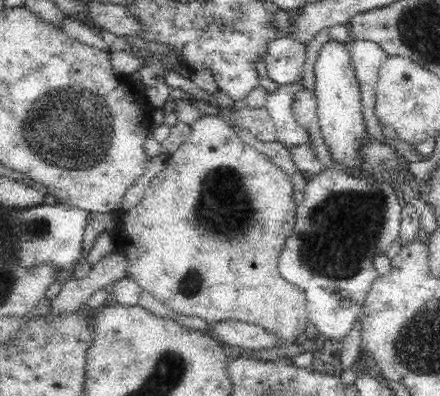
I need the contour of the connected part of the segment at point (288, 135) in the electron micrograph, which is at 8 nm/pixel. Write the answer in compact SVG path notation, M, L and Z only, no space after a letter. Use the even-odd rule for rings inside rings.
M298 78L294 83L278 85L267 97L265 108L276 128L275 139L287 148L307 143L305 129L298 125L296 118L292 115L292 105L294 105L296 93L300 93L304 89L306 86L304 86L302 78Z

